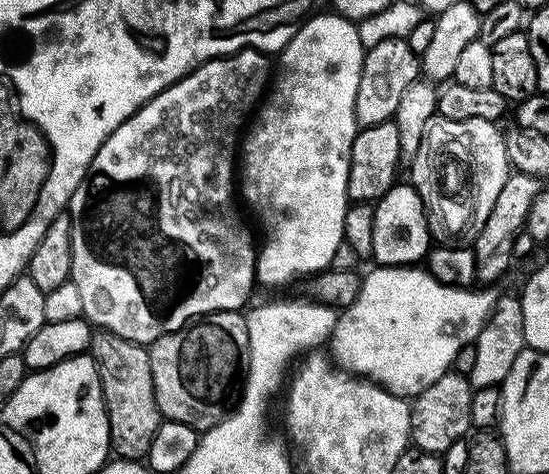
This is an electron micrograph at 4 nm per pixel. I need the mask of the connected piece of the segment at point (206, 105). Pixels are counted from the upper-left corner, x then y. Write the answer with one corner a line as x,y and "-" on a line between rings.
248,49
239,50
223,58
211,58
208,62
202,62
200,66
190,70
184,78
173,82
165,90
159,91
151,101
140,106
127,121
119,124
119,128
115,128
115,132
107,136
107,140
91,160
89,172
77,185
73,199
69,201
67,213
73,228
71,280
75,288
79,288
79,296
83,300
83,315
94,327
110,330
112,334
118,334
132,342
152,344
156,338
182,330
183,327
206,314
214,314
217,310
240,311
241,305
248,300
249,293
252,292
253,286
255,287
259,250
255,242
253,246
253,234
249,231
248,224
241,219
240,212
237,211
235,159
239,154
239,135
247,119
254,113
271,78
271,66
269,70
269,62
265,58
268,57
262,51

